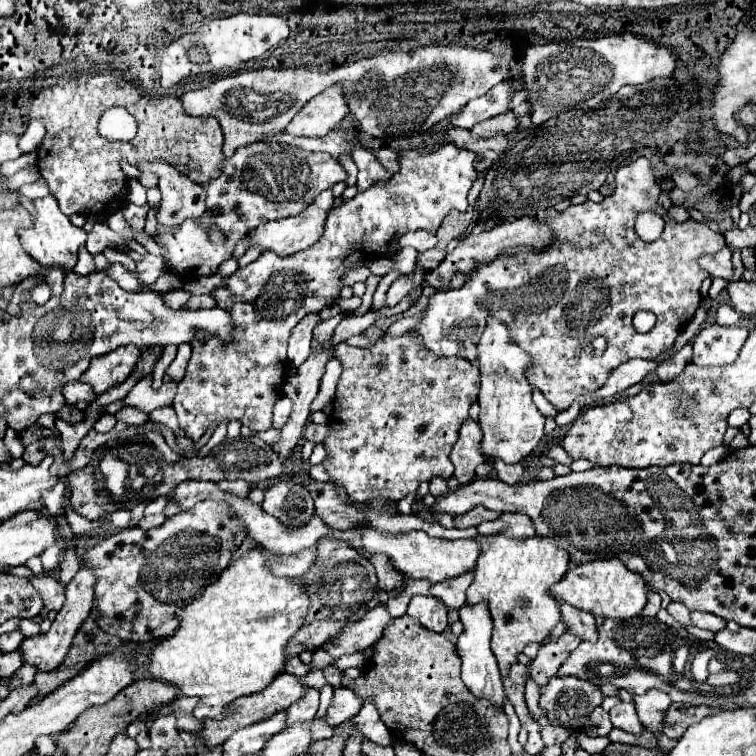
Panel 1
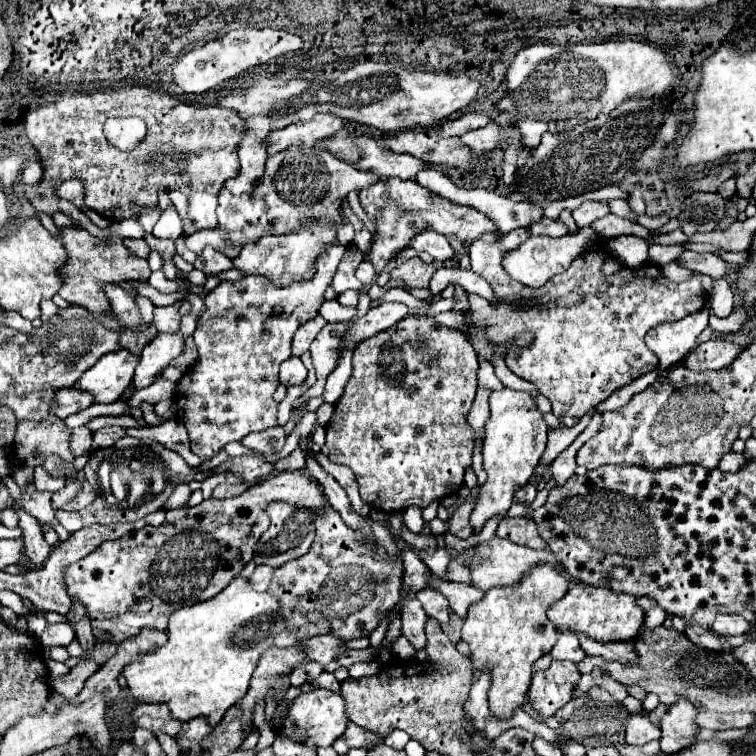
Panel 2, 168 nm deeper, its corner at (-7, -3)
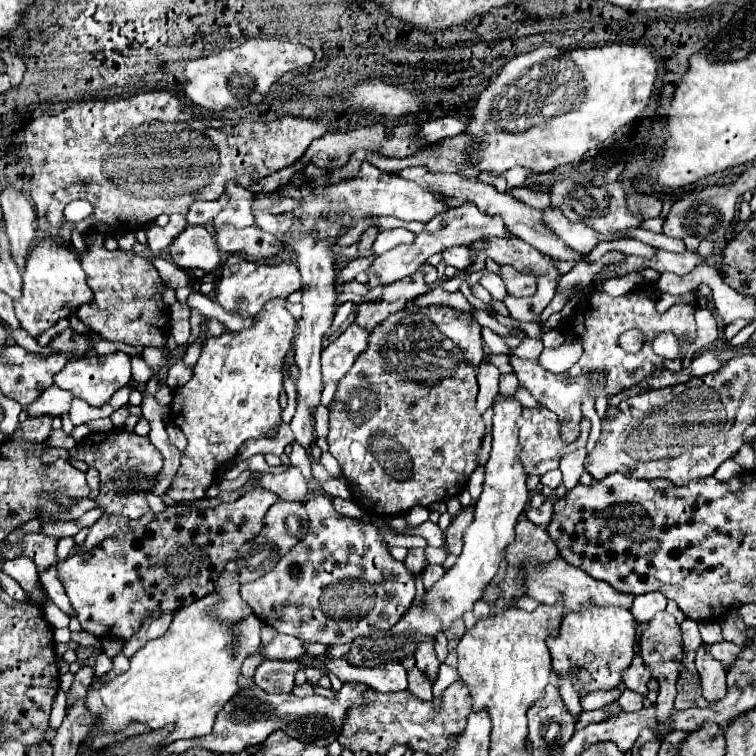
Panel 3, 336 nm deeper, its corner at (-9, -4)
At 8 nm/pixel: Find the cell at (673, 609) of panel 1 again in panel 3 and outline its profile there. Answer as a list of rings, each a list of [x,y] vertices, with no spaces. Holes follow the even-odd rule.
[[[701,646],[697,650],[697,658],[695,658],[695,666],[697,672],[701,676],[701,688],[703,688],[703,698],[707,702],[717,702],[727,694],[727,686],[725,686],[725,676],[727,670],[725,666],[709,656],[707,646]]]

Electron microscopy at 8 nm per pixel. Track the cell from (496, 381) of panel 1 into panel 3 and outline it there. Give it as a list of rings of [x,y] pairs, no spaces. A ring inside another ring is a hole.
[[[511,396],[495,404],[493,416],[493,448],[489,462],[485,464],[483,492],[475,504],[475,520],[463,534],[463,552],[457,558],[455,566],[445,572],[445,576],[425,592],[421,602],[413,602],[409,612],[389,630],[375,630],[371,636],[359,636],[351,642],[351,650],[345,654],[351,666],[361,668],[383,668],[389,662],[401,662],[407,656],[413,656],[417,646],[425,640],[435,640],[439,632],[451,628],[451,624],[461,618],[467,610],[473,610],[473,604],[483,598],[485,586],[497,576],[501,562],[505,560],[505,548],[513,544],[513,528],[517,518],[523,514],[529,502],[529,490],[525,486],[527,474],[517,462],[517,424],[515,420],[521,414],[521,404]]]

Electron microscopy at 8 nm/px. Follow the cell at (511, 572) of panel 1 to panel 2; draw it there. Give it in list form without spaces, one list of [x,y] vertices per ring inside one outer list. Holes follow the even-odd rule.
[[[539,563],[531,571],[527,571],[521,581],[515,587],[493,587],[485,593],[485,597],[479,603],[473,603],[467,611],[465,623],[463,623],[463,639],[471,645],[471,661],[475,669],[491,669],[491,689],[489,689],[489,707],[491,713],[497,717],[509,717],[517,707],[523,705],[525,695],[529,691],[531,683],[531,665],[549,653],[559,637],[559,631],[555,625],[547,619],[547,607],[555,601],[561,599],[569,589],[569,579],[557,571],[549,563]]]

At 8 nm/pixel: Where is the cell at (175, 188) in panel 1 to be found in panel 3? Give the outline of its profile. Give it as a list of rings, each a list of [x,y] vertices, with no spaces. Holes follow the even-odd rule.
[[[257,226],[251,228],[221,228],[221,232],[215,234],[217,248],[225,254],[243,254],[251,256],[255,260],[271,258],[285,250],[281,240],[277,240],[275,234],[263,232]]]

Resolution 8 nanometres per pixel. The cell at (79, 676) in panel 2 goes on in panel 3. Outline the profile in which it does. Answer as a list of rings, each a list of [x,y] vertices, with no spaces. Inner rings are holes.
[[[101,652],[101,654],[95,658],[95,674],[97,674],[97,676],[103,676],[103,674],[111,672],[111,668],[113,668],[113,658],[107,656],[105,652]]]

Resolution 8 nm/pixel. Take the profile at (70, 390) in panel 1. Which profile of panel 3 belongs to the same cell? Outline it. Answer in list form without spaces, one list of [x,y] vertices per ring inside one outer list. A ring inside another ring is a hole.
[[[53,384],[25,410],[31,418],[35,418],[35,416],[61,416],[63,412],[69,412],[71,400],[73,400],[71,392],[65,392]]]

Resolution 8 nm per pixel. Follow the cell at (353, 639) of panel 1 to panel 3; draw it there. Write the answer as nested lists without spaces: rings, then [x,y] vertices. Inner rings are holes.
[[[275,634],[275,638],[259,648],[261,656],[269,660],[299,660],[305,654],[303,640],[289,634]]]

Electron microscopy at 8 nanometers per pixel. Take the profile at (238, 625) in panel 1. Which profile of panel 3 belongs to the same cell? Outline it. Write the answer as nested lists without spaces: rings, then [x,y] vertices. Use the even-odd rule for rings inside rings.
[[[207,594],[179,608],[169,630],[149,640],[131,656],[127,672],[91,688],[85,696],[85,706],[93,716],[89,734],[97,734],[97,728],[115,734],[125,730],[131,722],[145,724],[151,730],[175,724],[175,730],[161,742],[161,746],[167,746],[179,738],[197,738],[213,730],[217,712],[239,690],[237,678],[241,664],[247,654],[259,648],[261,630],[261,622],[255,616],[245,618],[243,624],[225,624],[223,620],[207,616],[207,608],[215,602],[217,596]]]

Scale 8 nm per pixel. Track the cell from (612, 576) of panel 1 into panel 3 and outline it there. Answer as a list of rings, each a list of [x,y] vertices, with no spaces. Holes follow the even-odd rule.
[[[587,604],[581,612],[569,612],[563,618],[557,638],[549,638],[547,646],[553,660],[553,672],[559,678],[569,678],[579,696],[587,696],[595,690],[613,690],[621,684],[623,672],[635,656],[635,620],[625,608]],[[581,670],[591,674],[589,682],[581,682],[577,678]]]

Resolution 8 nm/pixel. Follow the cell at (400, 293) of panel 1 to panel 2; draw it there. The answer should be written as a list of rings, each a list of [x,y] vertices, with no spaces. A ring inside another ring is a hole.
[[[381,303],[379,307],[373,307],[365,317],[353,321],[349,331],[347,331],[347,337],[351,341],[359,343],[363,339],[369,339],[369,337],[377,335],[379,331],[385,331],[385,329],[393,327],[407,313],[409,313],[409,309],[403,303]]]

